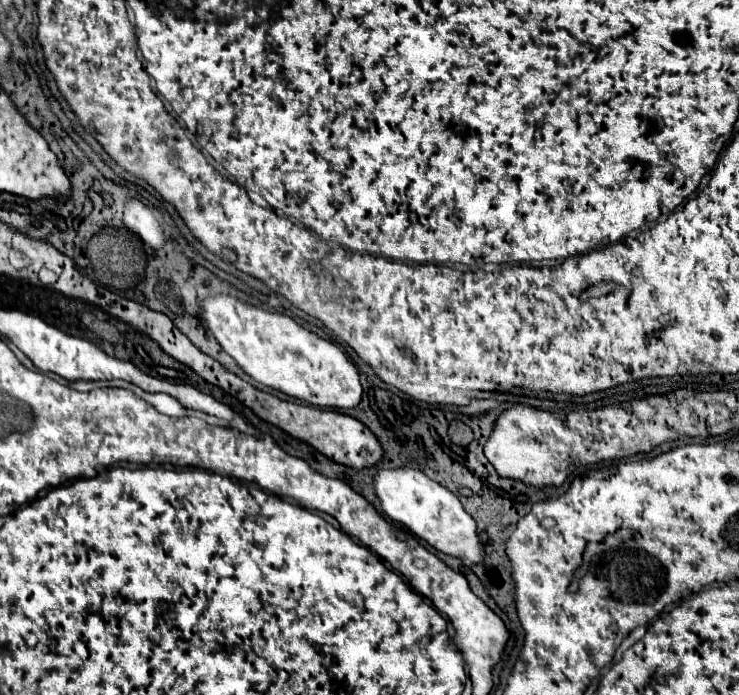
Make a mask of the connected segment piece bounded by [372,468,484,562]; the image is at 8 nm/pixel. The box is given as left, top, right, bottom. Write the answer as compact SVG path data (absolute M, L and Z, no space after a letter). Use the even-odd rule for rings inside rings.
M384 468L374 476L374 492L380 500L382 512L410 528L418 538L426 540L438 552L462 558L464 562L482 562L484 552L480 552L477 525L475 520L464 510L462 502L442 484L430 480L422 470L416 468Z

